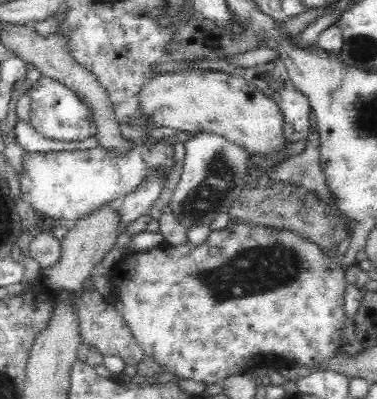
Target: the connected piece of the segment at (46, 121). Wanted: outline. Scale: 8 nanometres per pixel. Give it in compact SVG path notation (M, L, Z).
M42 75L29 91L31 113L29 113L28 123L46 140L80 143L96 135L97 127L89 106L85 105L83 100L79 99L74 91L71 91L71 88L60 81Z

